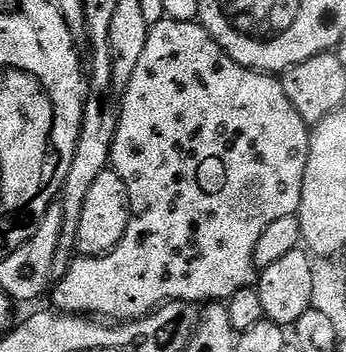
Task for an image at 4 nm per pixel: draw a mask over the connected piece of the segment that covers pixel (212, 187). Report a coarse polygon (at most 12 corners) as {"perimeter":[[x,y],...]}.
{"perimeter":[[159,21],[110,168],[126,235],[50,298],[121,323],[224,303],[297,215],[280,77]]}

